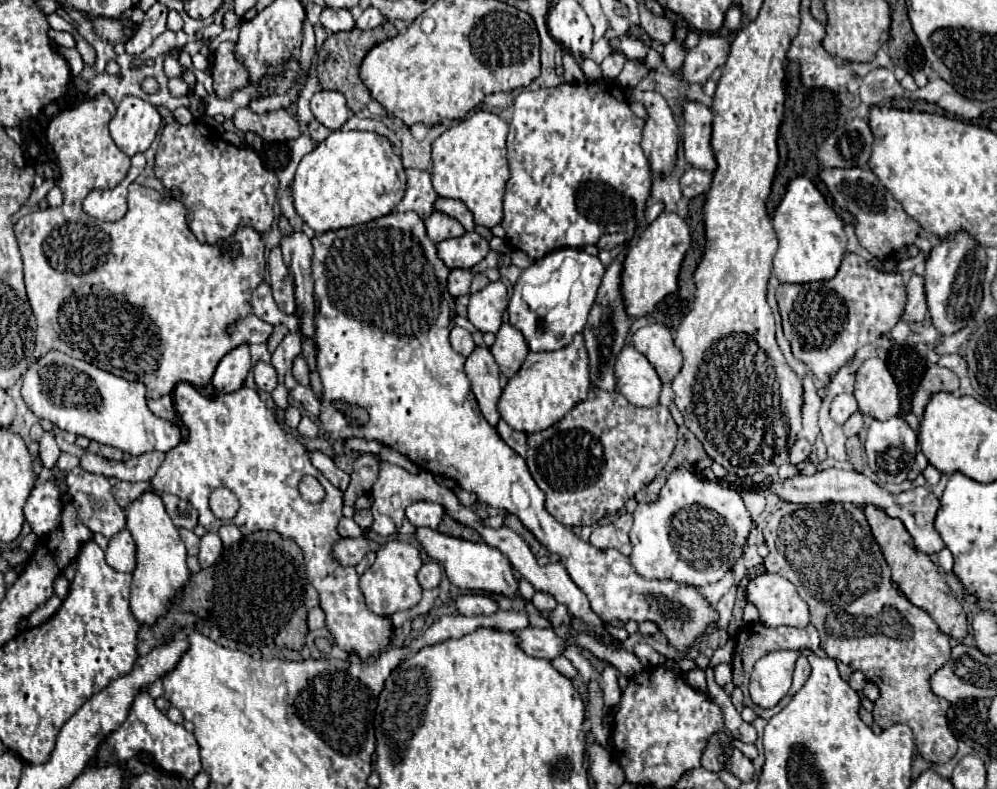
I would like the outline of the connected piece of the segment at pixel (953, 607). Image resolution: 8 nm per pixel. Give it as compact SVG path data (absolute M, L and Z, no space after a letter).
M872 505L864 507L864 515L870 523L870 529L872 529L876 543L880 545L880 549L886 557L886 563L892 569L892 581L902 589L902 593L908 597L908 601L912 605L922 607L932 615L932 619L938 623L942 633L946 633L948 637L954 637L958 641L964 641L964 637L968 635L966 613L962 611L958 597L950 591L950 587L948 587L944 575L940 573L940 569L930 561L928 555L916 551L910 533L904 529L904 525L898 519L888 517L884 511L880 511Z

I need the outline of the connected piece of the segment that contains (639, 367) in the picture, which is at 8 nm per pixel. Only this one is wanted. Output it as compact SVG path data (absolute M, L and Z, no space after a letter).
M626 345L616 359L616 389L638 407L654 407L660 395L660 377L650 361L632 345Z

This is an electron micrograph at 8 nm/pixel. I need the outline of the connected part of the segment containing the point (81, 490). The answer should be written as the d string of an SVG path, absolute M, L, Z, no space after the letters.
M74 467L66 475L66 483L68 483L68 495L70 495L70 499L72 499L72 503L74 503L76 511L78 511L80 521L92 533L102 533L106 539L110 539L118 531L126 529L126 513L114 501L114 497L112 497L112 483L104 475L94 475L94 473L88 473L88 471L80 469L80 467Z

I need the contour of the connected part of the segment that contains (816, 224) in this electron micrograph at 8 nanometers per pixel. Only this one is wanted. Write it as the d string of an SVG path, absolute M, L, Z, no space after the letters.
M796 177L788 183L786 195L774 211L772 225L780 243L774 255L774 275L780 283L826 281L838 273L840 261L846 253L844 225L812 181Z

